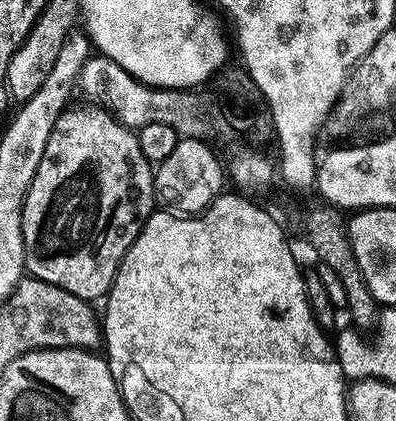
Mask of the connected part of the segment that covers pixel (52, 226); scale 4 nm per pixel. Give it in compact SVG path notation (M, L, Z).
M76 107L61 111L52 126L50 137L46 141L46 149L42 153L42 161L38 161L38 169L34 173L34 181L24 198L22 209L22 237L24 238L24 265L27 274L33 279L41 279L50 285L58 285L66 289L66 293L74 293L79 299L89 301L103 300L112 290L112 283L116 280L116 274L120 263L126 257L130 245L138 237L140 230L144 228L144 222L154 210L154 167L148 162L140 148L140 140L137 132L131 127L126 127L119 122L108 109L98 107Z

